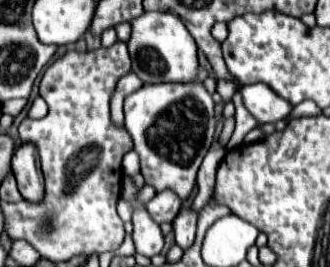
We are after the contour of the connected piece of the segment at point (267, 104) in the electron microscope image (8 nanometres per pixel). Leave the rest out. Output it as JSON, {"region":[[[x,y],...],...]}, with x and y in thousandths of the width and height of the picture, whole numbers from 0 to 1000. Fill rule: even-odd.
{"region":[[[767,311],[767,318],[742,318],[724,333],[742,401],[755,408],[755,423],[791,453],[791,461],[839,461],[852,446],[864,446],[882,416],[882,393],[839,363],[809,318],[797,311]]]}

